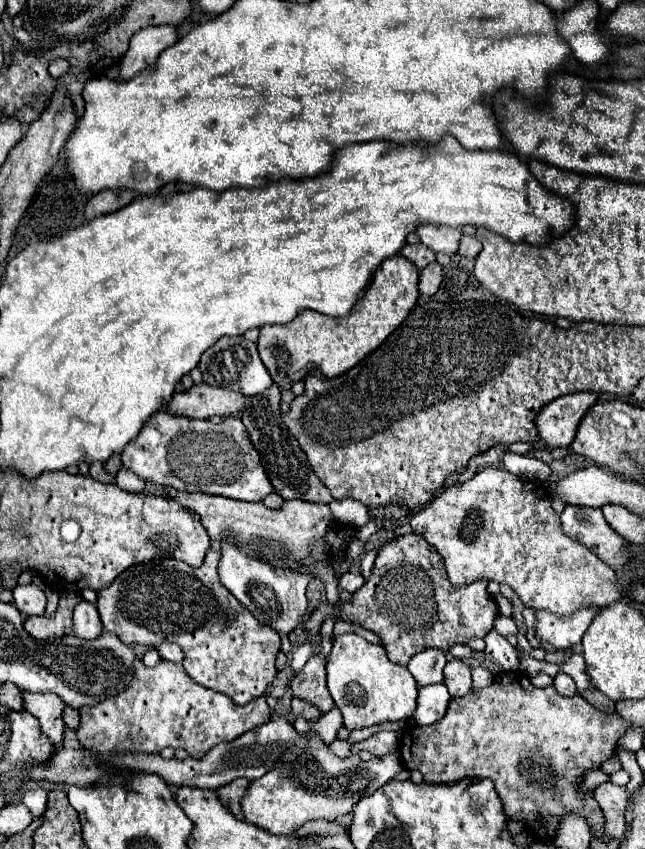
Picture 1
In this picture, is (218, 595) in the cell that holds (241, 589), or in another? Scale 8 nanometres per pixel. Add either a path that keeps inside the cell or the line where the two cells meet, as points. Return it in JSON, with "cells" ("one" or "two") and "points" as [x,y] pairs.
{"cells":"two","points":[[220,554],[217,572],[219,573],[221,584],[243,606],[246,606],[249,612],[252,612],[253,616],[256,616],[261,624]]}

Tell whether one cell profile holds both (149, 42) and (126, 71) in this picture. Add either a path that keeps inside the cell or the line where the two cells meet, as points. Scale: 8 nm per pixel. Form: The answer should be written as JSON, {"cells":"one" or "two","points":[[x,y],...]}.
{"cells":"one","points":[[139,59]]}

